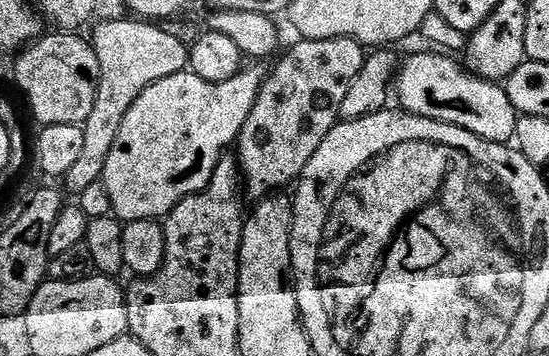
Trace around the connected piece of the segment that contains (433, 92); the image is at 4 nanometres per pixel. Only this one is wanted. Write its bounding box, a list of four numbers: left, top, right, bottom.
[394,53,518,143]

